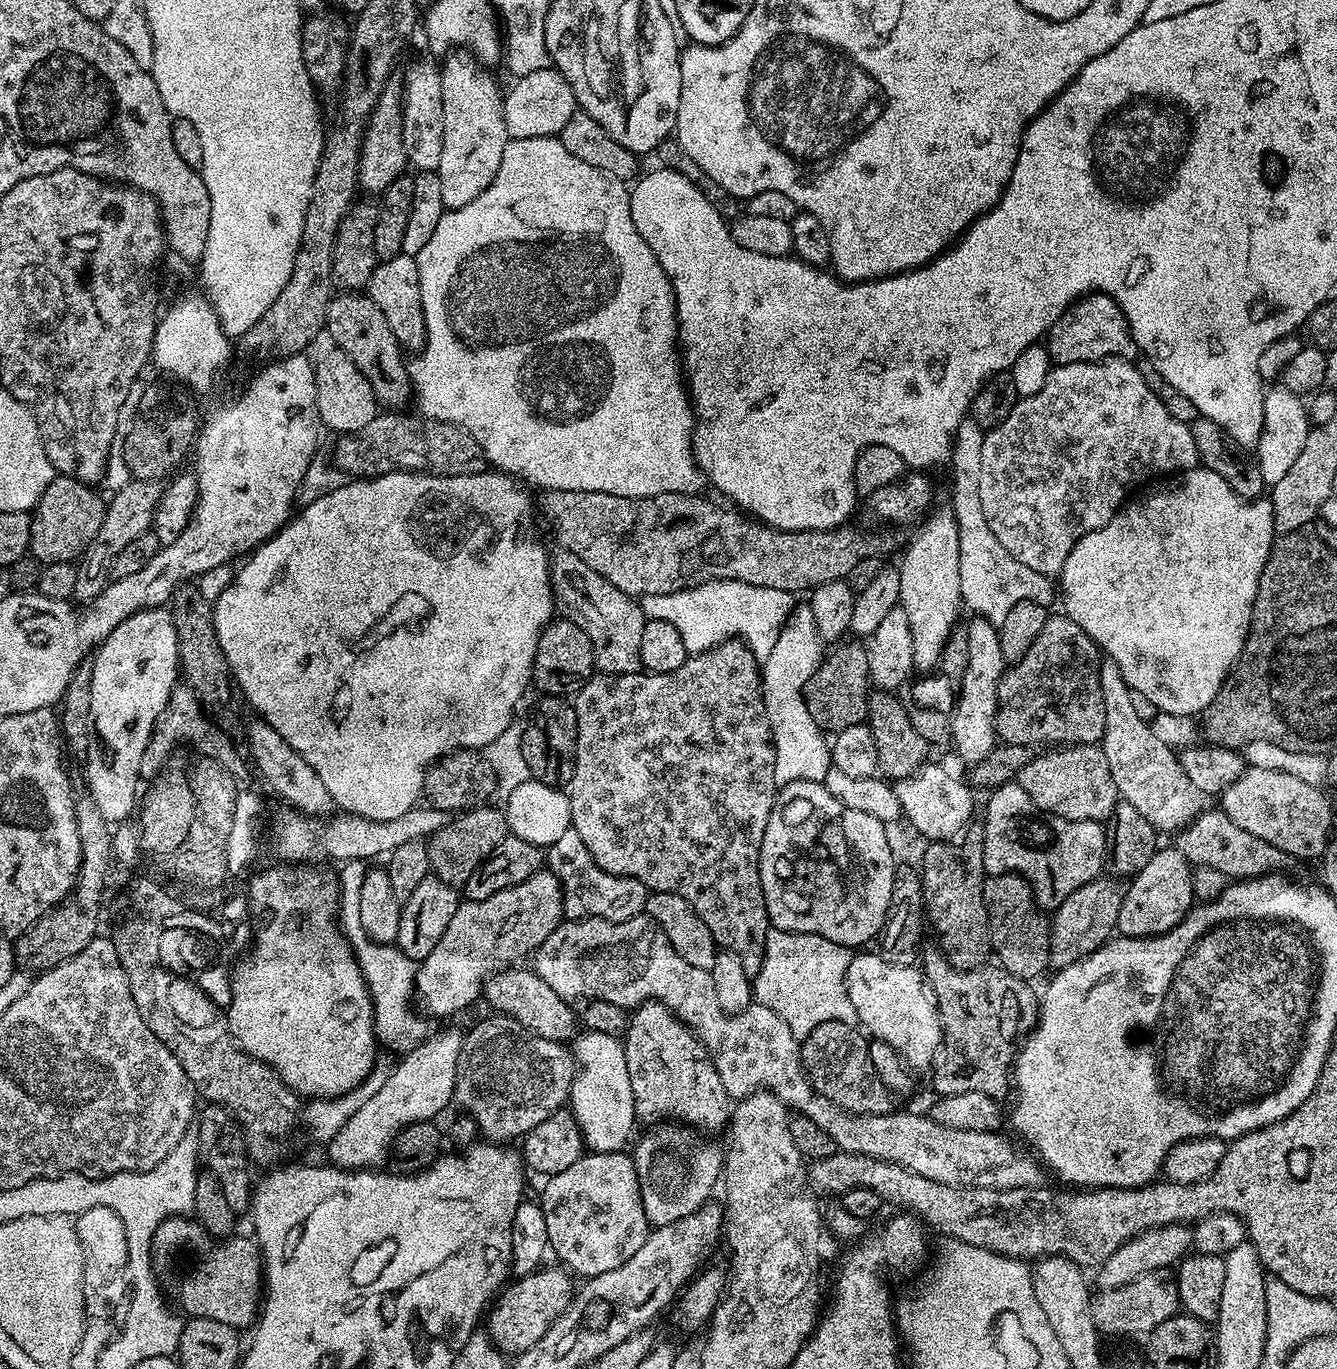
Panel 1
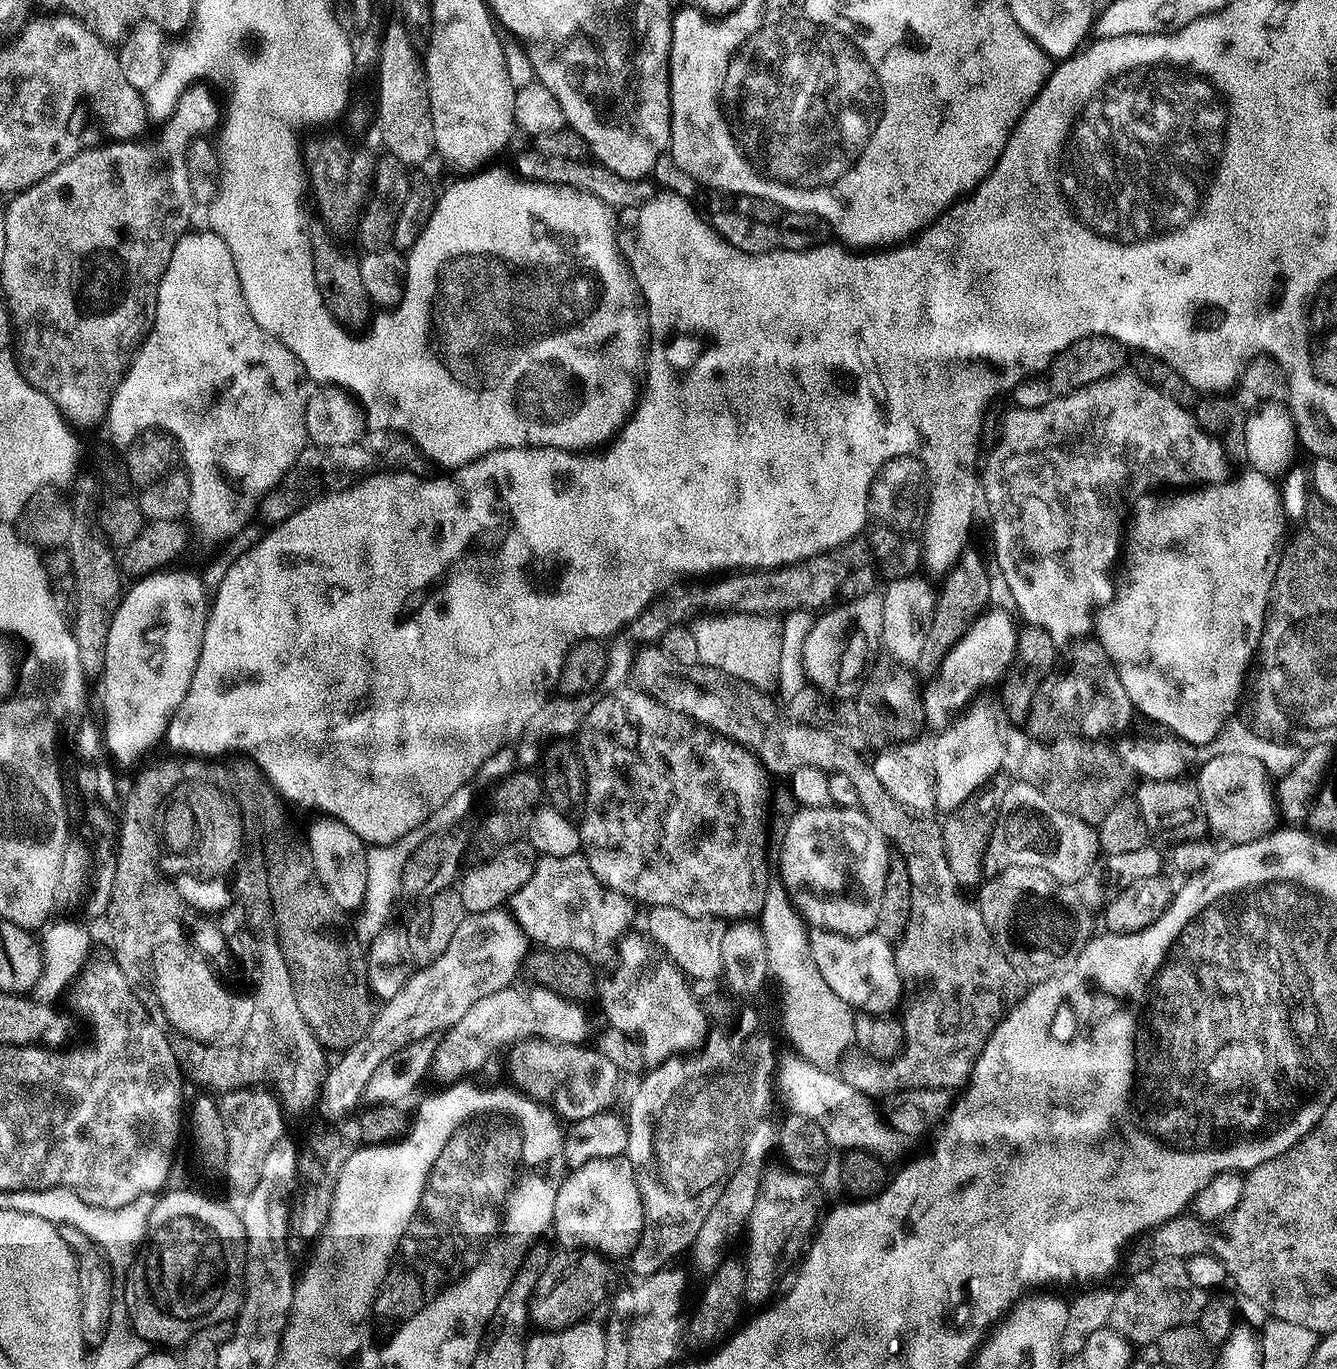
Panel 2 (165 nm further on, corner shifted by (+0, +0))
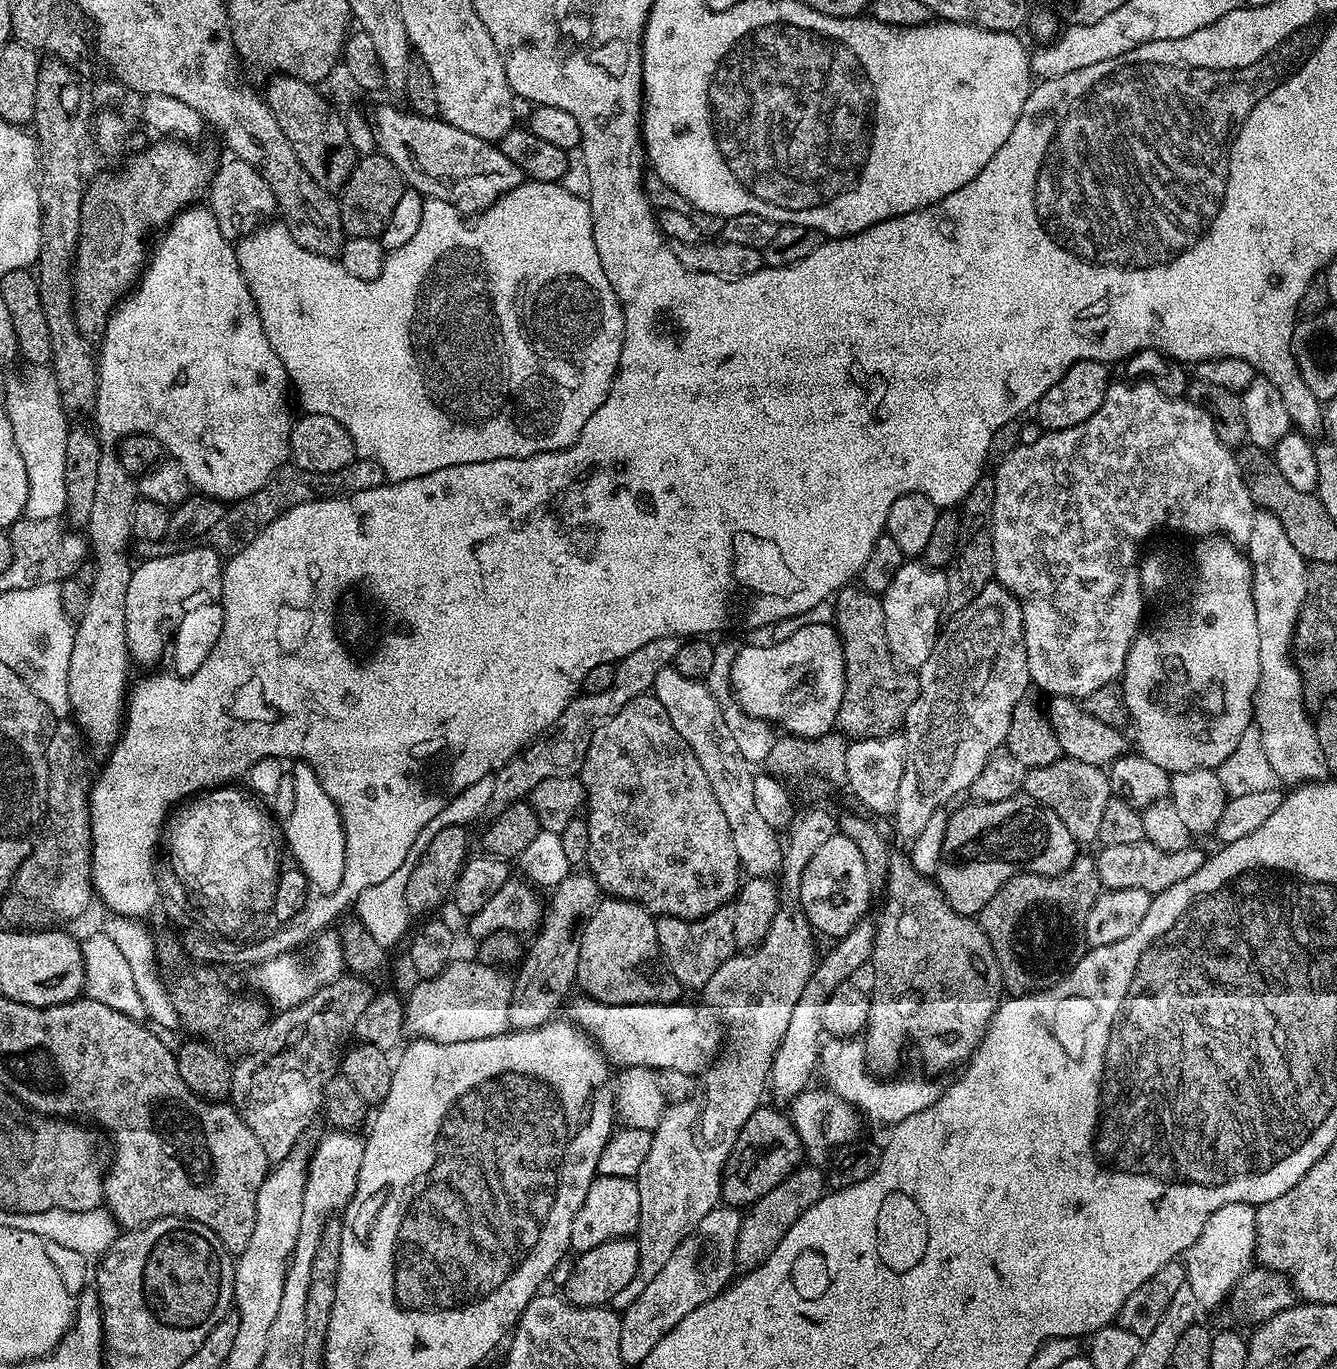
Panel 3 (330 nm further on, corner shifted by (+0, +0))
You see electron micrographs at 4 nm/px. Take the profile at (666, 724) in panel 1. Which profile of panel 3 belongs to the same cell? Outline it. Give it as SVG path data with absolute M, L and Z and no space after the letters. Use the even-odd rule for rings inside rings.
M655 694L634 698L624 709L597 726L596 732L590 738L589 749L586 750L578 779L582 785L583 795L586 797L586 816L588 812L588 866L586 868L605 897L633 900L657 917L673 916L683 920L698 920L701 916L720 912L723 904L727 900L729 903L735 897L742 883L742 865L738 858L738 850L734 846L730 822L726 822L726 814L722 814L722 806L718 806L718 798L714 798L714 790L701 764L698 763L694 750L690 750L690 746L686 746L678 730L674 730L670 718L666 718L666 710L662 710L662 702L658 702Z

